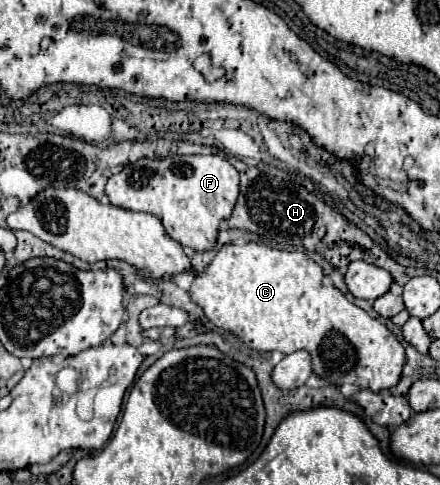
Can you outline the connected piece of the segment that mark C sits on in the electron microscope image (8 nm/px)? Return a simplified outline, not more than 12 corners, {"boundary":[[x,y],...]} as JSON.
{"boundary":[[225,243],[189,297],[257,351],[395,387],[403,345],[303,251]]}

